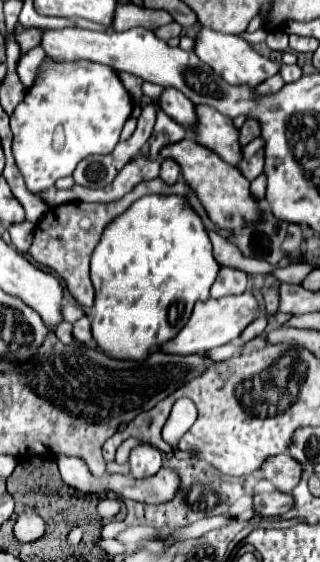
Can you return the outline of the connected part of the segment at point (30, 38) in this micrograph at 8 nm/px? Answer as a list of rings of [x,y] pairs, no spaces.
[[[31,29],[31,31],[19,33],[19,35],[17,35],[17,41],[19,41],[19,45],[21,45],[21,53],[37,47],[39,41],[41,41],[41,33],[43,33],[41,29]]]

